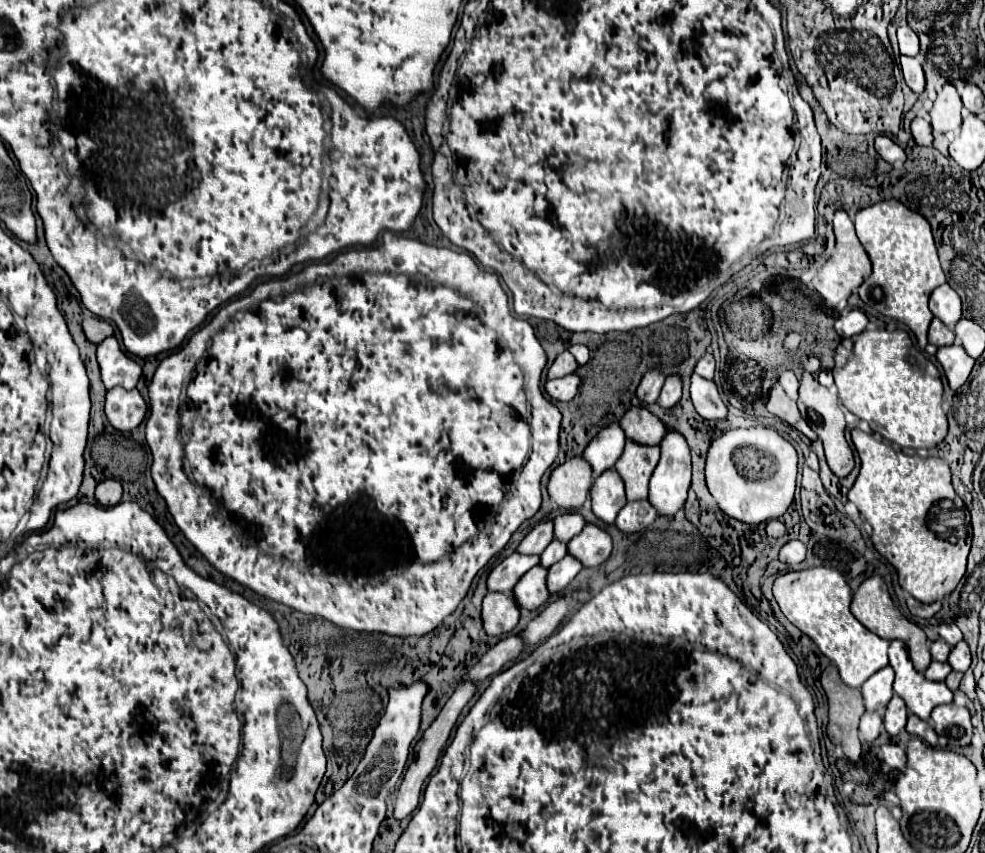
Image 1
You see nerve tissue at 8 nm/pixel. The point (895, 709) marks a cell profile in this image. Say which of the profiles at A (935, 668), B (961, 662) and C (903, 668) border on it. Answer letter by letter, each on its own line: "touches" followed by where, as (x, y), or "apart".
A: apart
B: apart
C: touches (903, 701)

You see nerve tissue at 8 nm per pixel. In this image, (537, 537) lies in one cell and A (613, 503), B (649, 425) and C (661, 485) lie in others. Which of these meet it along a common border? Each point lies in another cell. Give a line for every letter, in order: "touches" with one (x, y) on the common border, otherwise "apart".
A: apart
B: apart
C: apart

